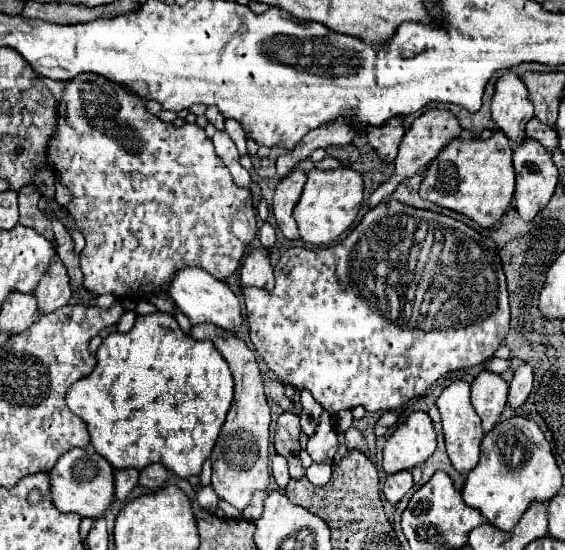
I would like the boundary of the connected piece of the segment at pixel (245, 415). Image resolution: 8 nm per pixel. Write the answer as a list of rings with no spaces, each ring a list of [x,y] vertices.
[[[202,325],[192,327],[190,337],[194,339],[210,339],[214,347],[222,353],[226,363],[230,365],[234,377],[234,401],[228,411],[226,423],[222,425],[220,437],[212,451],[212,489],[216,495],[236,509],[244,509],[250,505],[252,493],[268,489],[268,435],[270,435],[270,407],[264,397],[264,383],[260,377],[260,369],[256,363],[256,355],[246,347],[242,339],[238,339],[232,331],[226,331],[218,325]]]

